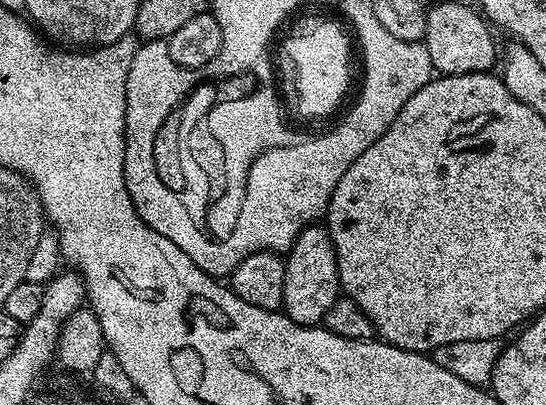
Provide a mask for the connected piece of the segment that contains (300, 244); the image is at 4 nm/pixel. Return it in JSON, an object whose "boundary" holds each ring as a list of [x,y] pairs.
{"boundary":[[[328,226],[304,227],[284,256],[284,261],[285,276],[281,302],[284,314],[304,327],[318,326],[324,320],[327,309],[331,309],[331,305],[335,305],[335,301],[342,294],[335,245],[329,236]]]}

